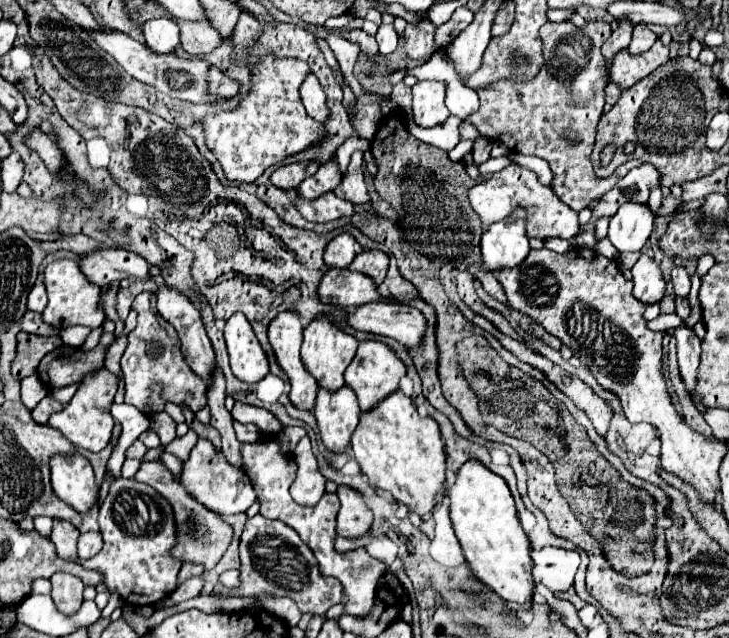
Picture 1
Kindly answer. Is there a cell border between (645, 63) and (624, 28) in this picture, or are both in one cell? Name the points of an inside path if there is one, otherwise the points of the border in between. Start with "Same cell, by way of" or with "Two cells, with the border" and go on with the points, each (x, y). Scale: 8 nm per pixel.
Two cells, with the border (607, 67), (612, 66), (612, 58), (613, 55), (617, 54), (617, 51), (626, 50), (626, 48), (628, 48)

